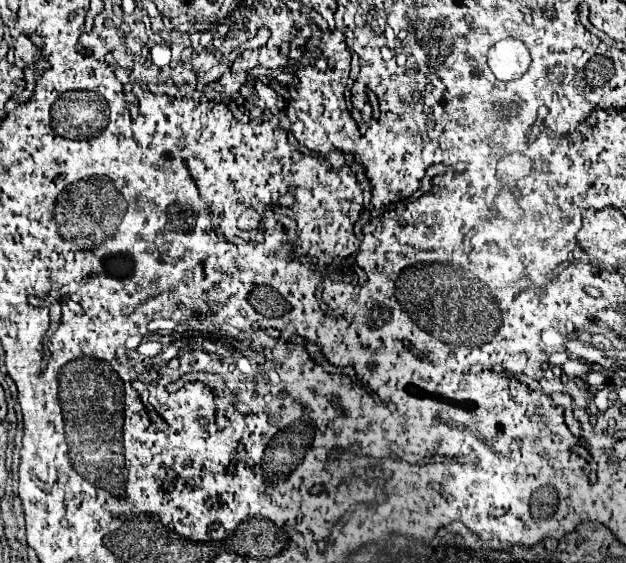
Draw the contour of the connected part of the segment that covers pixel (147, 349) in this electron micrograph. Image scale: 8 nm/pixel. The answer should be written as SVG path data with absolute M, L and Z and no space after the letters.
M142 341L135 352L142 357L152 358L162 350L162 343L159 341Z

